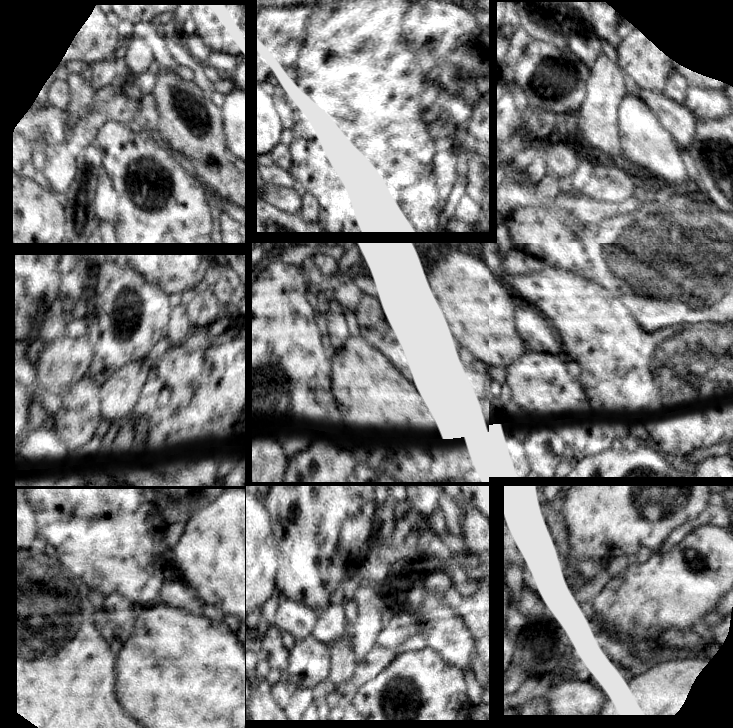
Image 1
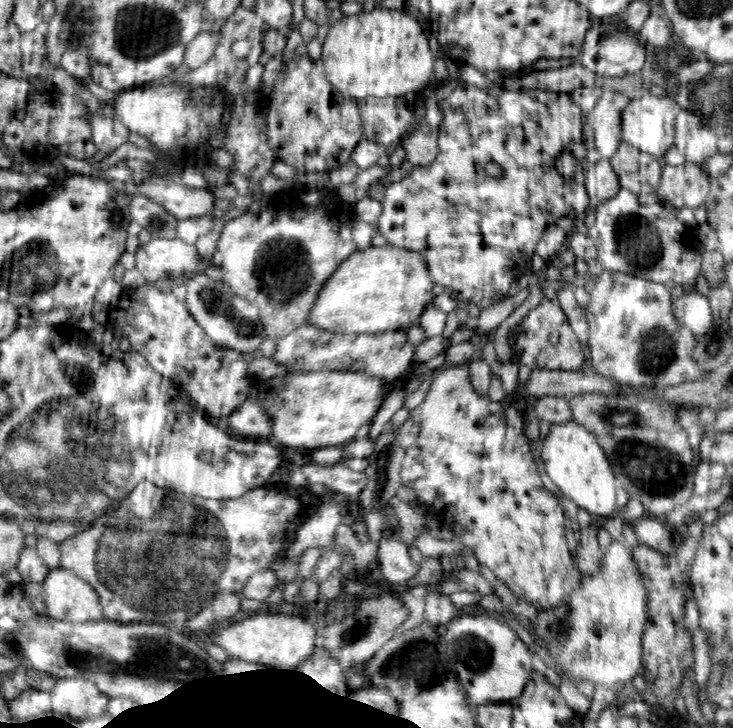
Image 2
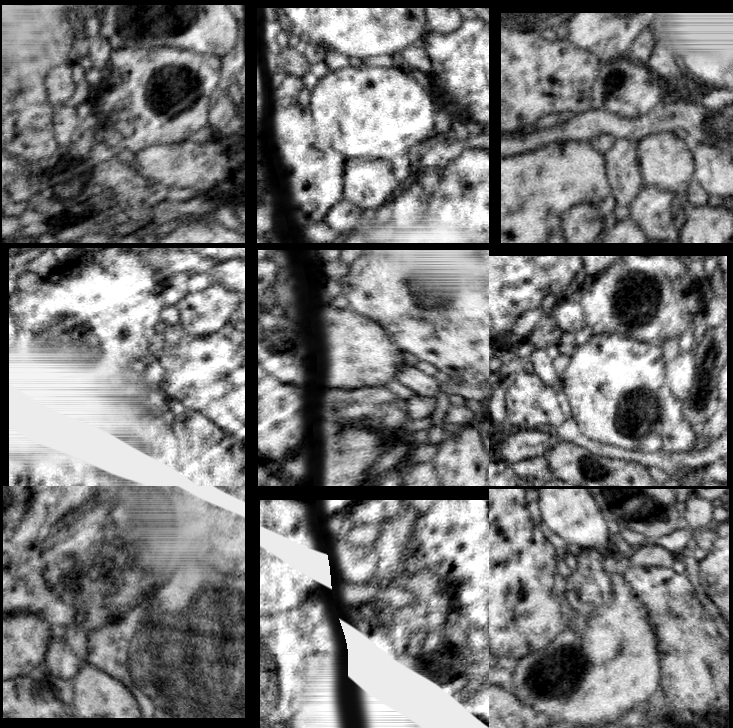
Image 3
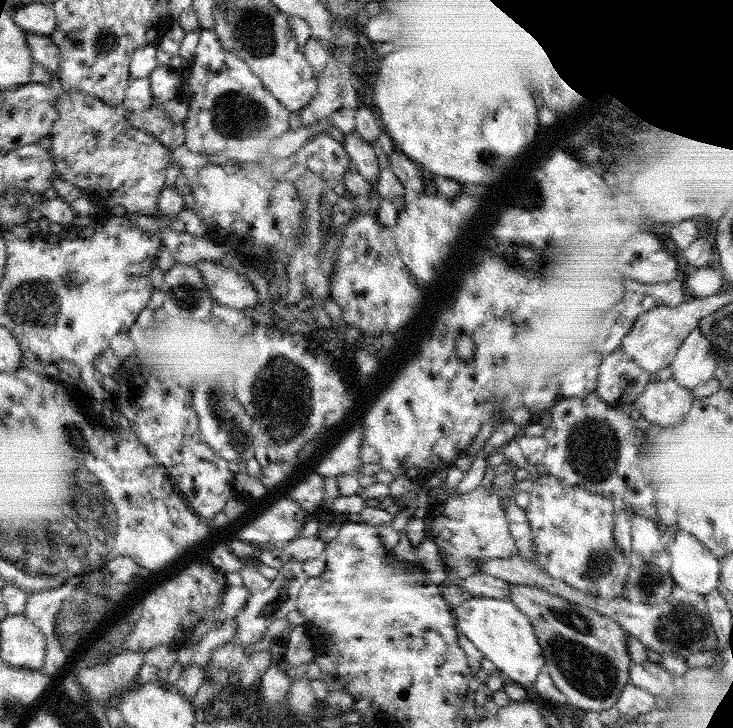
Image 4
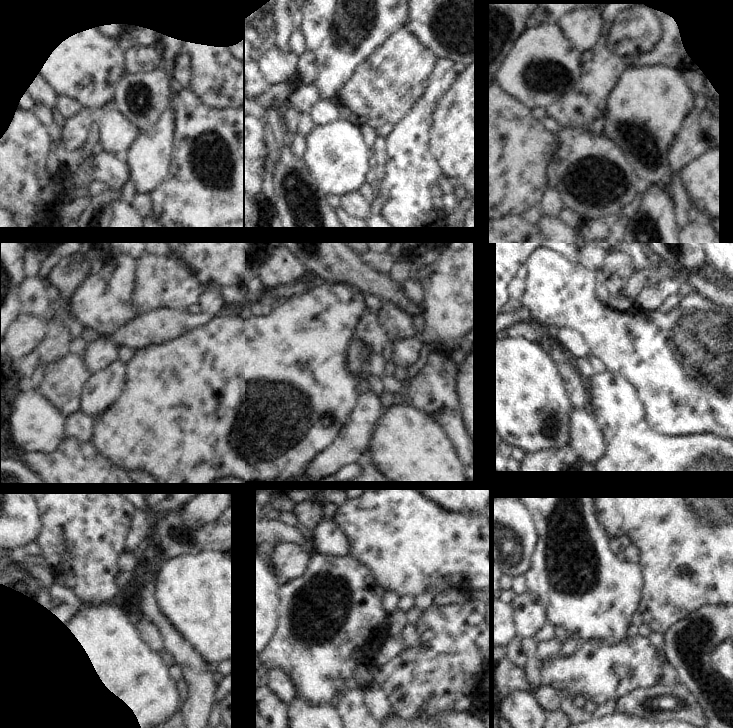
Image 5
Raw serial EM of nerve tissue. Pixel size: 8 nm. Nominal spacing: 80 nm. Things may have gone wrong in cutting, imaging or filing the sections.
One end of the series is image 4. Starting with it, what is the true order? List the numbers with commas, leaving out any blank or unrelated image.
4, 2, 3, 1, 5

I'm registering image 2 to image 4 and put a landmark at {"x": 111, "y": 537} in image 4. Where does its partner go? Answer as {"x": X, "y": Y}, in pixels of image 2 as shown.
{"x": 128, "y": 467}

